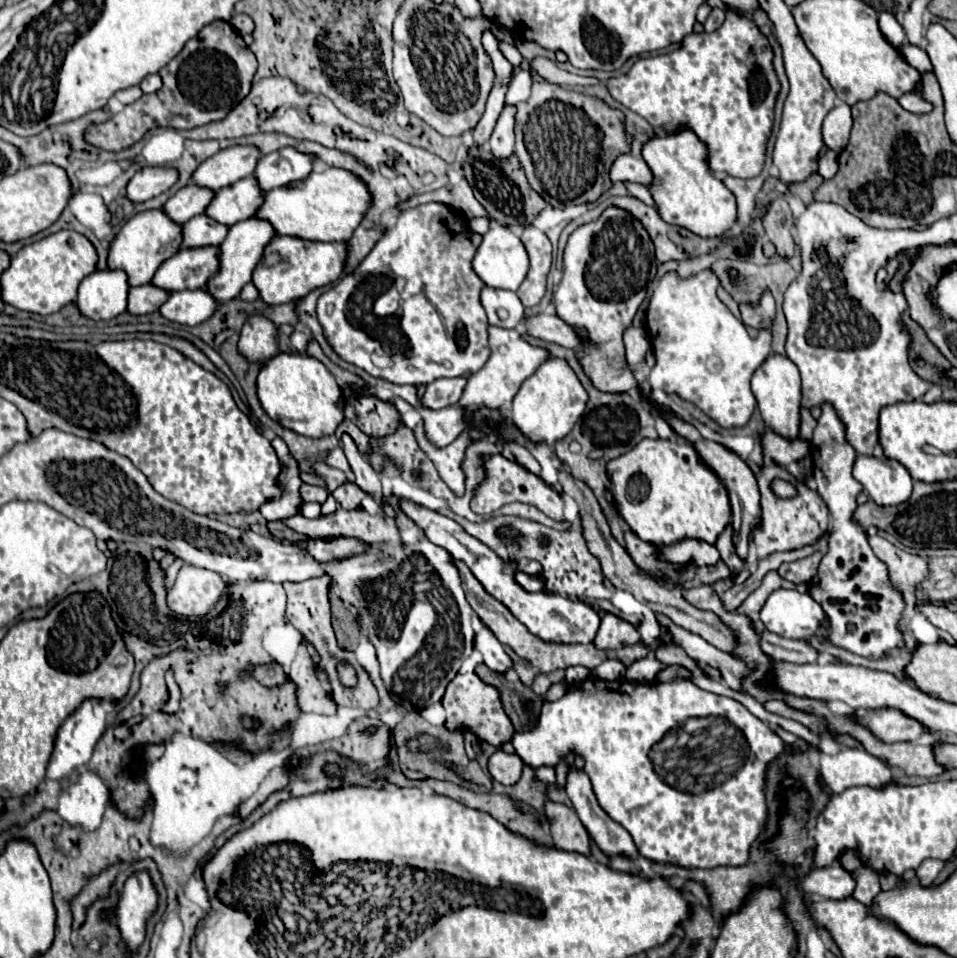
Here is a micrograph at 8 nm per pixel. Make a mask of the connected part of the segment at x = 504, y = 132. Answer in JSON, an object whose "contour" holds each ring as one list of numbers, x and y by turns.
{"contour":[[504,105,498,123,490,137,490,149,496,157,510,157,514,153,514,115,516,105]]}

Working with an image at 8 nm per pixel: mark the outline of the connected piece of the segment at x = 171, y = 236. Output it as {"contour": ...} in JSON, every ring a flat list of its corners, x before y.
{"contour":[[148,209,136,213,132,219,124,223,118,235,112,239,108,267,110,269,124,269,128,273,128,283,132,287,146,285,152,281,156,269,172,255,180,251,182,245,182,225,172,221,164,209]]}

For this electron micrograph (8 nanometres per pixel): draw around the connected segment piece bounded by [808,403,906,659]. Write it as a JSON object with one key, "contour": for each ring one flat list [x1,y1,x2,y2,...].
{"contour":[[832,403,820,405,822,415,812,437,812,471,818,493,824,497,832,517,832,535,828,541,828,553,818,565,818,573,808,583,810,597,822,607,826,621,818,629,818,637,828,639,832,645,842,647,866,659,880,659,892,653,892,649,904,647,904,633,898,627,906,601,894,587,888,567,880,561,860,525,852,521,856,509,856,495,862,485,854,479,852,469,856,461,856,449,846,439,846,425,838,417]]}

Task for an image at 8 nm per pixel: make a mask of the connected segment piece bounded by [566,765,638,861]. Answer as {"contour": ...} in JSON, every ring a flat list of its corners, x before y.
{"contour":[[570,765,566,775,566,793,572,801,572,807,576,809,580,821,590,831,596,845,608,853,608,855,628,855,632,861,638,857,636,847,632,845,632,837,628,837,628,831,620,825,616,825,604,809,600,809,596,795,592,791,592,783,584,769,576,769]]}

